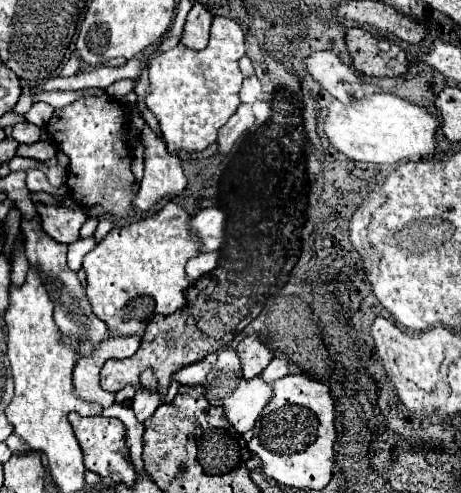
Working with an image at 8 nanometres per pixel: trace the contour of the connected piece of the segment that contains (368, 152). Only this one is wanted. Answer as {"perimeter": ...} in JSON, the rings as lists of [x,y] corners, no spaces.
{"perimeter":[[[375,92],[369,98],[353,100],[349,104],[333,100],[327,106],[323,122],[323,132],[333,148],[351,160],[373,164],[397,164],[407,158],[425,158],[433,154],[435,128],[437,118],[433,118],[425,108],[385,92]]]}

